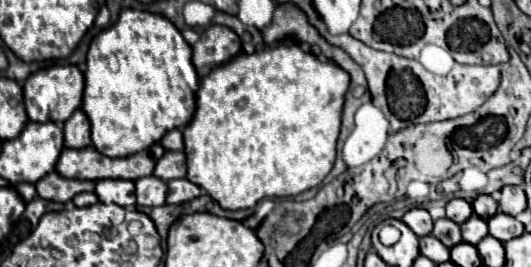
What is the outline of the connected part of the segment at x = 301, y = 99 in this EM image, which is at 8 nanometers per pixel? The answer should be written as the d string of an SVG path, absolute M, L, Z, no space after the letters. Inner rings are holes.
M277 44L273 48L267 48L263 52L245 54L241 52L231 62L215 68L209 76L203 78L199 90L197 90L197 110L193 120L183 128L183 152L187 156L187 180L203 188L223 210L243 210L253 208L263 198L281 198L281 196L295 196L309 188L315 188L323 182L323 178L331 172L335 162L335 142L339 136L341 126L341 114L343 114L343 96L349 88L349 74L341 70L333 62L321 62L313 54L303 52L297 44Z

